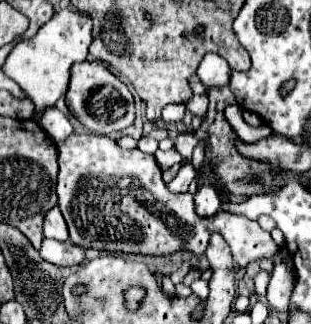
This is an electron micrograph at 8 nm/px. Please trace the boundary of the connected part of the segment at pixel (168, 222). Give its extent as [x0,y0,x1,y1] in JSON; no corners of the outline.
[57,134,279,266]

